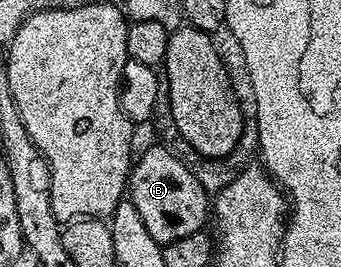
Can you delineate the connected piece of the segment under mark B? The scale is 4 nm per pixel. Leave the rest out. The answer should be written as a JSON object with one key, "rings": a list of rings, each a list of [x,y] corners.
{"rings":[[[164,146],[149,148],[132,161],[129,170],[127,198],[139,210],[147,234],[162,246],[179,242],[187,234],[195,234],[206,227],[211,216],[211,196],[205,193],[206,185],[185,165],[181,159]]]}

